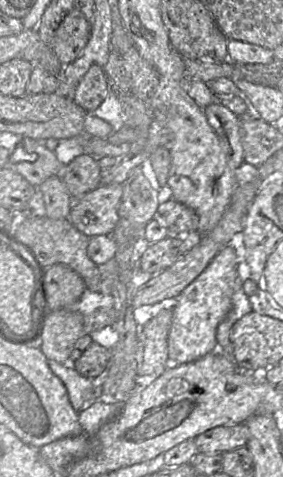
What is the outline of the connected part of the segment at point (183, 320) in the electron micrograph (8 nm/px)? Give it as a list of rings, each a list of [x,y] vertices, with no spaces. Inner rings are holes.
[[[233,244],[225,246],[207,268],[175,299],[168,335],[167,368],[198,360],[217,351],[216,332],[232,309],[232,297],[242,287],[239,258]]]

